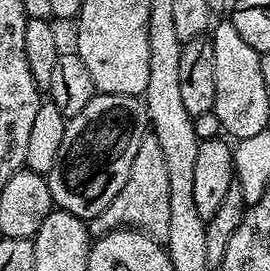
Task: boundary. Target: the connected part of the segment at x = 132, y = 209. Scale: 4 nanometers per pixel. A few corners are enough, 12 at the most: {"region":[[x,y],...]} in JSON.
{"region":[[150,132],[122,192],[91,219],[99,236],[170,236],[166,155]]}

